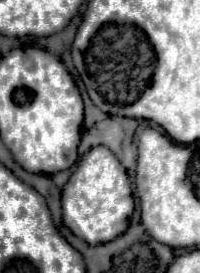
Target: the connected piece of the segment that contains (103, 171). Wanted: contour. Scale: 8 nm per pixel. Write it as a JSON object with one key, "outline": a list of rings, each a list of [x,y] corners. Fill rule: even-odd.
{"outline":[[[102,145],[92,147],[80,159],[76,171],[70,175],[68,183],[62,189],[62,219],[64,219],[64,225],[76,237],[84,239],[86,243],[98,245],[98,243],[106,243],[106,241],[112,241],[114,237],[122,235],[128,229],[132,213],[134,213],[134,197],[132,197],[132,187],[130,187],[130,179],[126,175],[126,169],[120,165],[116,155],[108,147],[102,147]]]}

